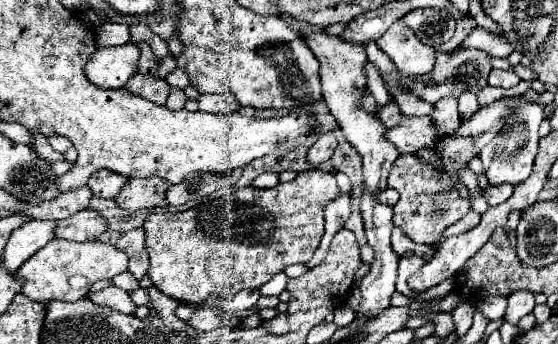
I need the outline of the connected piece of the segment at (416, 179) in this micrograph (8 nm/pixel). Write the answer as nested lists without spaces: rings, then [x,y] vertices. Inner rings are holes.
[[[400,155],[392,163],[392,169],[388,175],[388,187],[396,189],[400,193],[400,199],[394,205],[394,225],[404,229],[406,235],[410,239],[414,239],[414,243],[432,245],[446,227],[450,227],[452,223],[462,219],[466,215],[466,211],[470,209],[470,201],[462,199],[456,191],[444,193],[444,187],[434,181],[434,171],[428,169],[428,165],[424,165],[416,155]],[[438,209],[442,209],[446,215],[442,217],[442,221],[434,223],[430,219],[430,213],[438,211]]]

